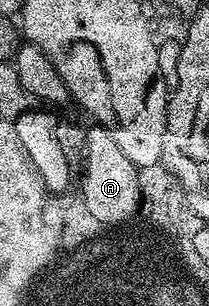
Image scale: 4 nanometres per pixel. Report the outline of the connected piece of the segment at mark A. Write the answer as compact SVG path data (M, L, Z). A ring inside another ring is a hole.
M90 124L85 133L85 175L81 179L79 199L89 203L88 210L97 214L103 222L121 227L128 212L132 212L137 198L143 194L143 177L135 163L123 155L119 143L102 125Z

